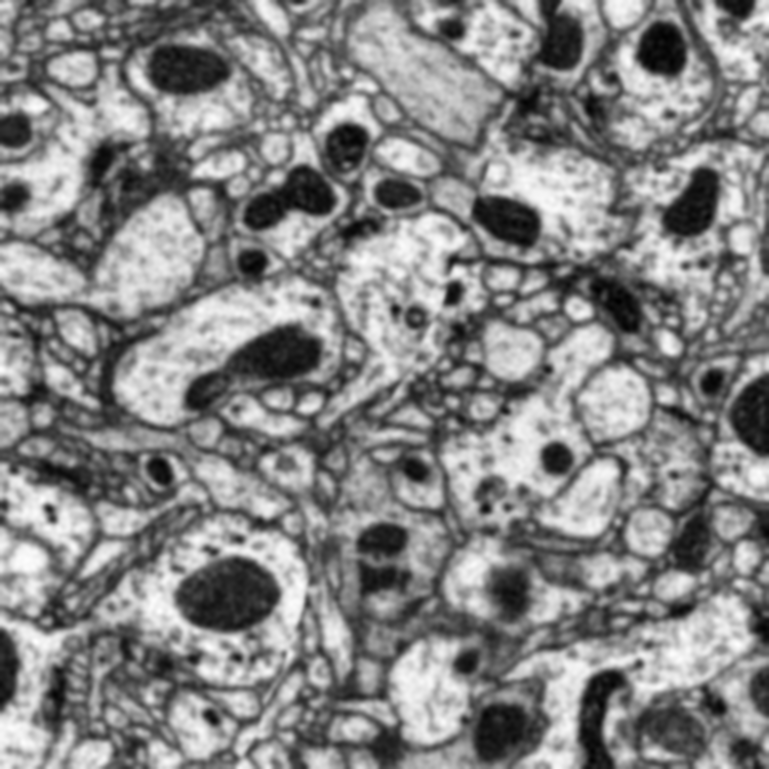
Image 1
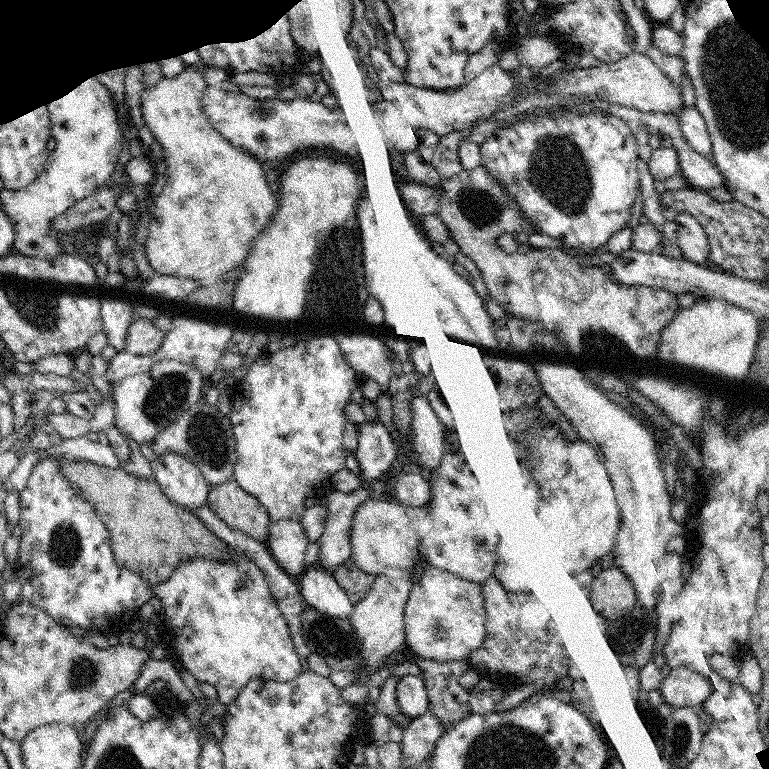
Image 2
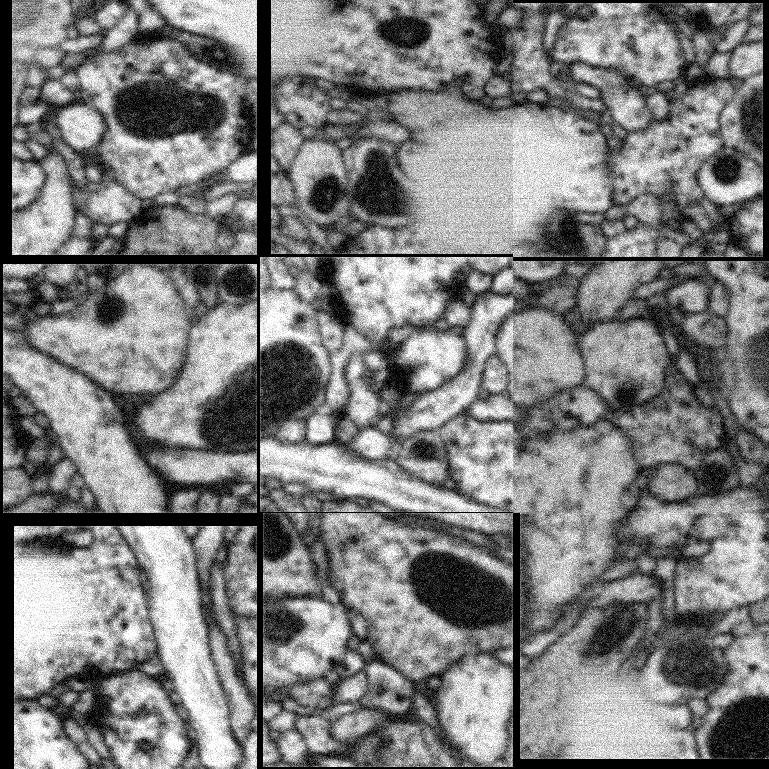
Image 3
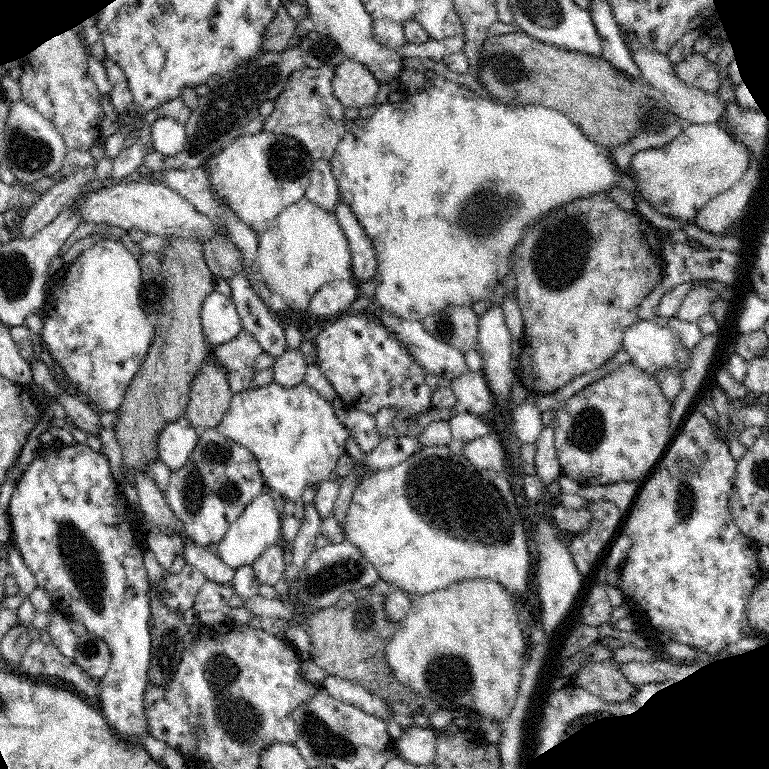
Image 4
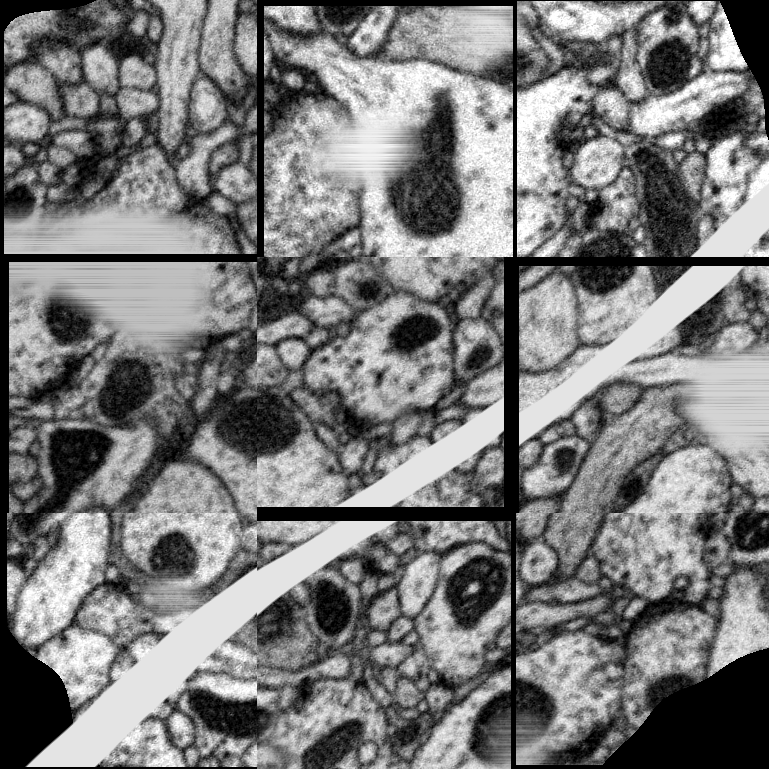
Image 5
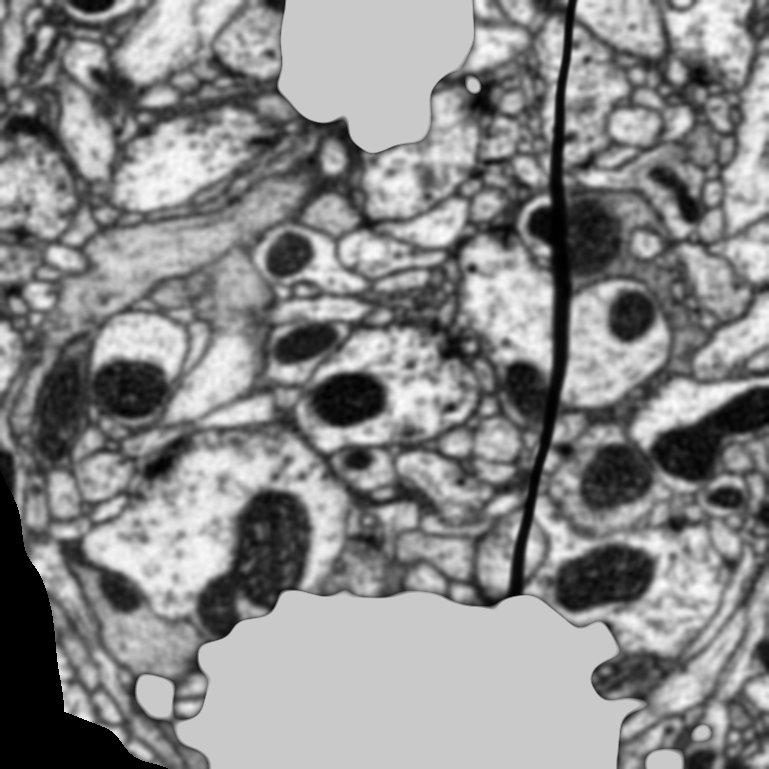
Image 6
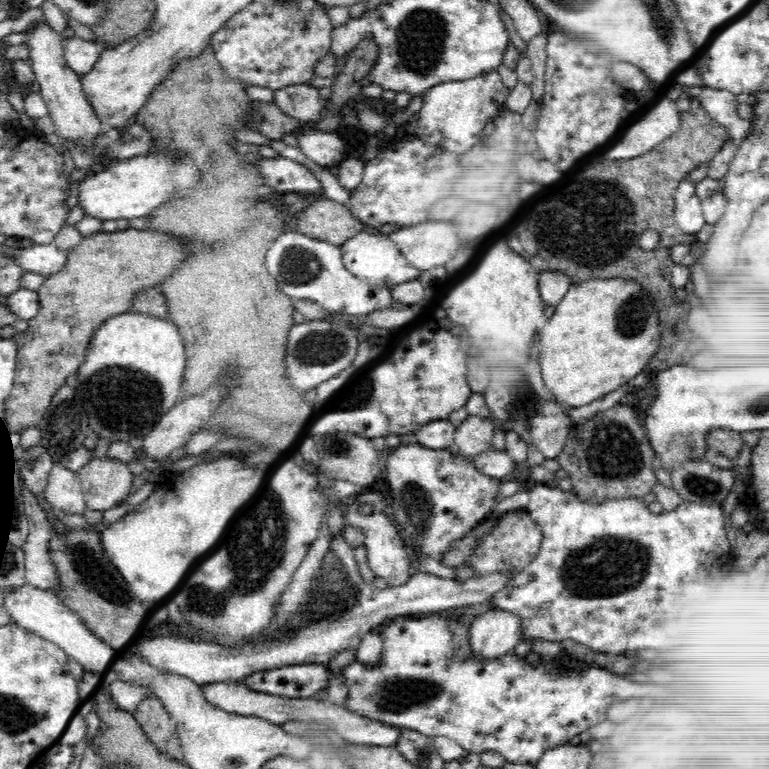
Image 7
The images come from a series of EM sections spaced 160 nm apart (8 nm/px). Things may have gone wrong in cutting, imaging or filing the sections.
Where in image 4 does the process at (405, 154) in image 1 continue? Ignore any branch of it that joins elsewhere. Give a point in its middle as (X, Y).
(177, 442)

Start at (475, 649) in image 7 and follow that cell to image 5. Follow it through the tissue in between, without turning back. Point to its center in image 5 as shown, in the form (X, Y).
(183, 4)

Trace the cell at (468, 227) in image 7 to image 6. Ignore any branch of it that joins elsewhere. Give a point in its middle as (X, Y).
(485, 207)

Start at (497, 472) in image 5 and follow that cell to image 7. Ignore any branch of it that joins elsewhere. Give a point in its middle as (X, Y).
(376, 259)

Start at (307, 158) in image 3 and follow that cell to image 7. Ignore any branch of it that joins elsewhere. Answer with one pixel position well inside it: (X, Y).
(430, 245)

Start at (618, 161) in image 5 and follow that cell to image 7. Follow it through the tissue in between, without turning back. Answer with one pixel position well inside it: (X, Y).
(104, 482)

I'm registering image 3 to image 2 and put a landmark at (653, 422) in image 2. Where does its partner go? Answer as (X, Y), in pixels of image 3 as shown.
(573, 563)

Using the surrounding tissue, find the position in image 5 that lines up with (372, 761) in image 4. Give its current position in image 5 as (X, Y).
(197, 708)

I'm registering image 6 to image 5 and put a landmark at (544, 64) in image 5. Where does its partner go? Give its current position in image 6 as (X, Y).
(106, 592)

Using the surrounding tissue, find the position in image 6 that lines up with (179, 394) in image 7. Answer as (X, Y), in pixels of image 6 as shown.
(175, 385)

